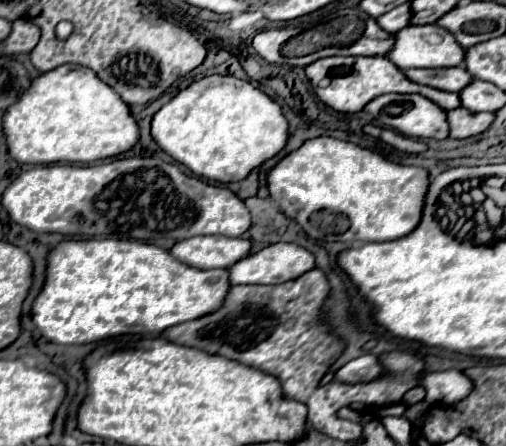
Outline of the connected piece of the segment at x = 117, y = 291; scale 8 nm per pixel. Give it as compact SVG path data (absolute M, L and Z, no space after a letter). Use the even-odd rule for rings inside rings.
M130 239L64 241L48 255L46 283L32 303L32 321L40 333L58 345L86 345L116 335L160 333L172 325L210 315L222 307L230 289L228 269L196 269L176 261L168 251Z

